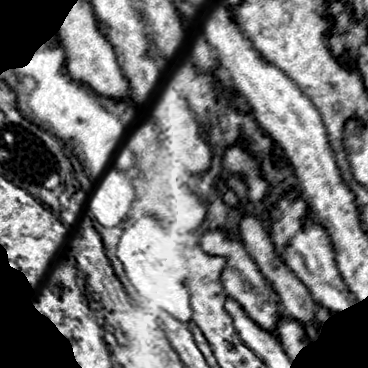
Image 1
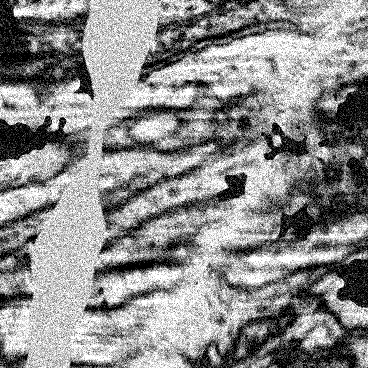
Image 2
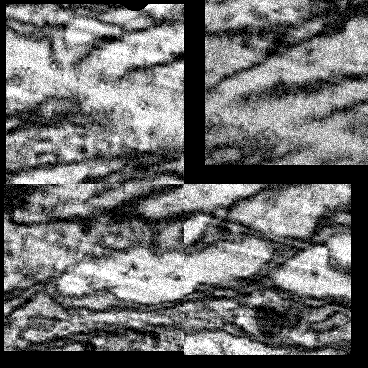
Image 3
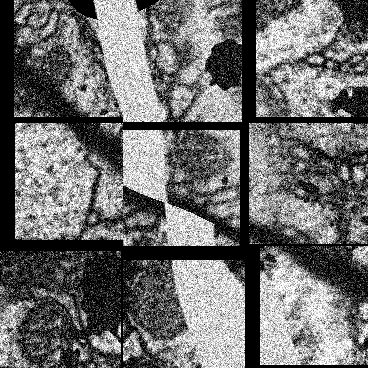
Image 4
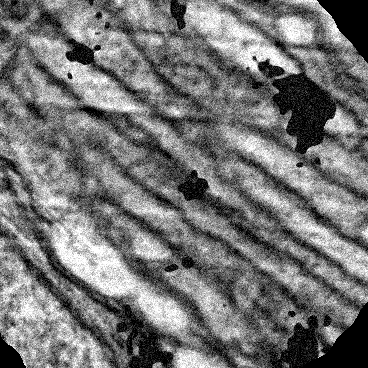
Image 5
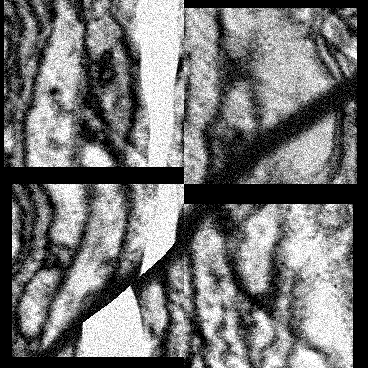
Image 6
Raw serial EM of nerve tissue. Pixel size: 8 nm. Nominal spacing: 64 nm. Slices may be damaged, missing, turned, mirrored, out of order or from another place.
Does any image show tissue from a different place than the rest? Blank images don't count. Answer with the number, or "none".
4

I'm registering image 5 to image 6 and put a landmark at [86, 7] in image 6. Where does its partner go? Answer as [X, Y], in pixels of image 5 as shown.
[141, 0]

